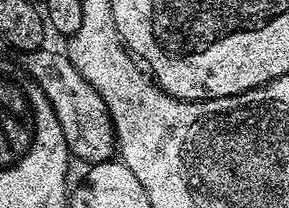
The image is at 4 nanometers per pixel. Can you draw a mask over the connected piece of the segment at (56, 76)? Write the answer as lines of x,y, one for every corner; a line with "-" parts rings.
43,46
37,52
25,53
21,59
25,75
38,84
48,102
52,102
52,110
56,110
56,118
60,122
60,130
64,130
64,142
71,157
75,161
83,160
86,166
113,161
116,137
108,106
104,106
104,98
100,98
84,74
72,66
69,55
65,51
53,52
50,46

